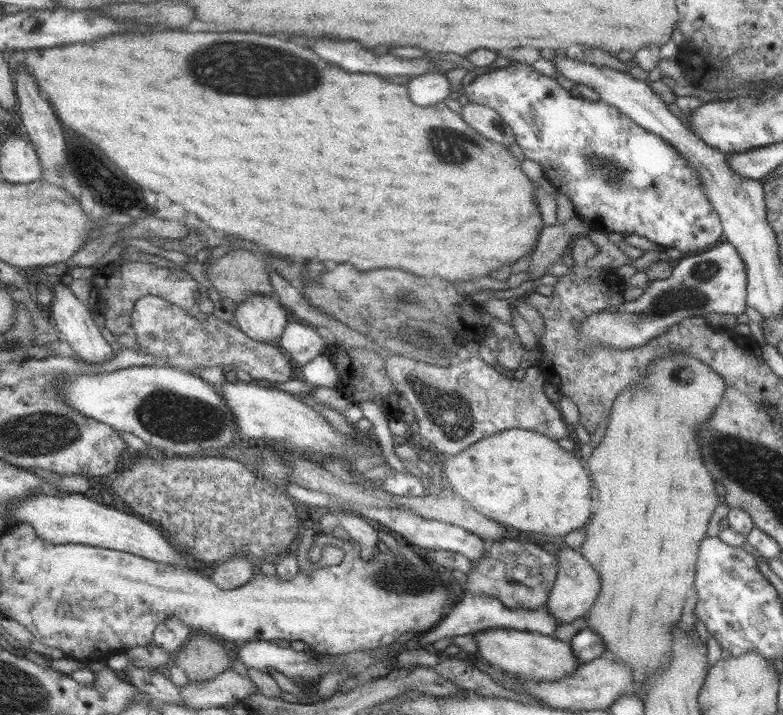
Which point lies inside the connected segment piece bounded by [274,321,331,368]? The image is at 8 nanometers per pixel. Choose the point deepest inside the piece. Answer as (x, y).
(301, 342)

